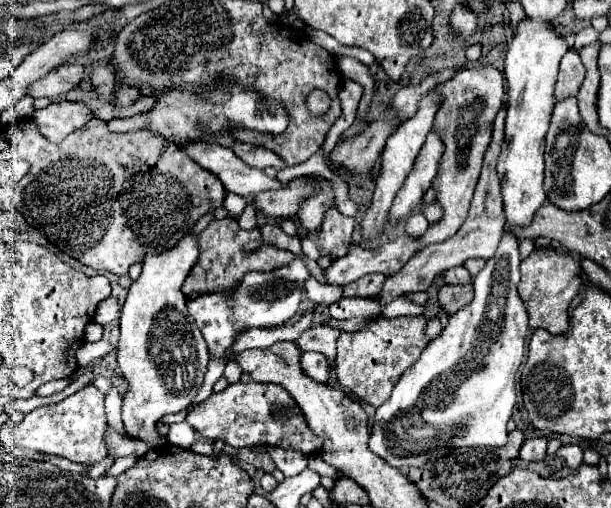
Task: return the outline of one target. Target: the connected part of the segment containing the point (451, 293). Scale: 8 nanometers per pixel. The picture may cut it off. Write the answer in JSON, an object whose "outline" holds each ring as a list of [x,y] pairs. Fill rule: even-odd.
{"outline":[[[444,285],[440,289],[438,301],[442,305],[442,309],[452,315],[458,309],[466,307],[472,303],[472,285]]]}

